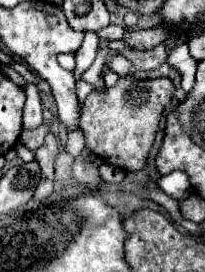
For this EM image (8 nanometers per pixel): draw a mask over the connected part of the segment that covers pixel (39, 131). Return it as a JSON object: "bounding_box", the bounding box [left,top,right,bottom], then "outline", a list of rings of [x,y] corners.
{"bounding_box":[19,122,51,152],"outline":[[[45,122],[45,124],[41,124],[41,126],[35,128],[35,130],[23,130],[19,142],[23,142],[29,150],[35,152],[35,150],[43,144],[43,140],[45,140],[45,136],[47,136],[49,132],[51,132],[51,126]]]}

